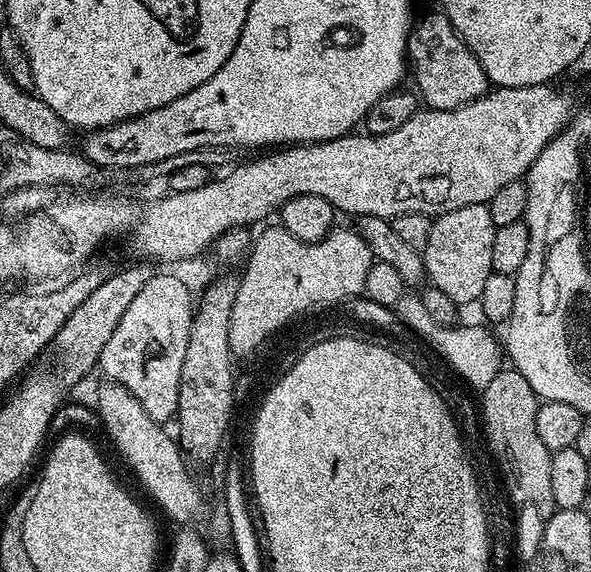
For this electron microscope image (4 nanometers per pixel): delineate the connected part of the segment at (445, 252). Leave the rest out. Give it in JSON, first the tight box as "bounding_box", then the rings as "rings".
{"bounding_box":[422,204,496,306],"rings":[[[475,204],[474,206],[462,206],[458,210],[450,210],[446,214],[435,217],[430,226],[430,238],[422,250],[424,258],[424,271],[431,287],[442,290],[458,306],[464,306],[471,302],[479,301],[482,294],[482,286],[486,286],[486,278],[492,273],[492,248],[494,247],[494,234],[496,233],[494,218],[490,218],[490,210],[487,204]]]}

